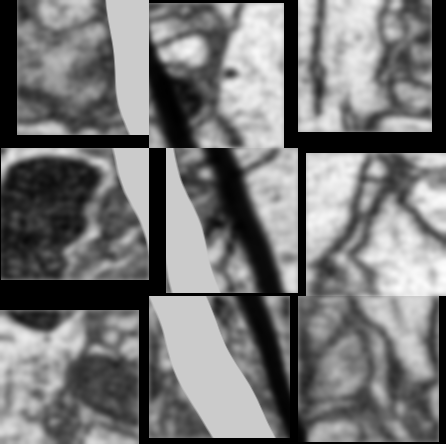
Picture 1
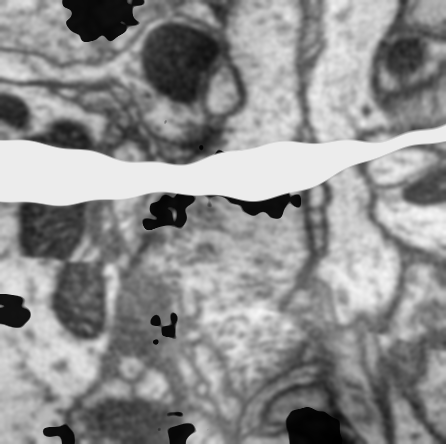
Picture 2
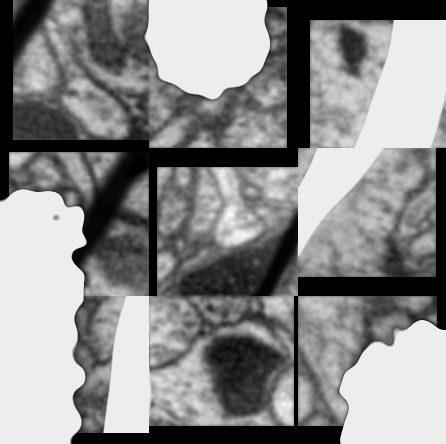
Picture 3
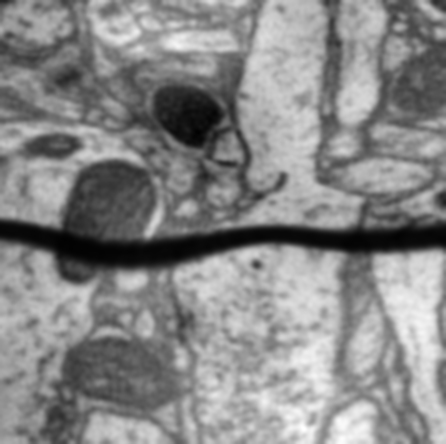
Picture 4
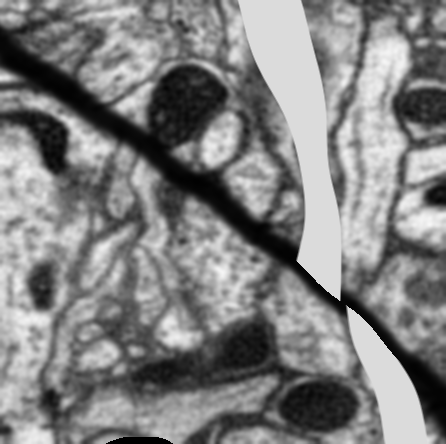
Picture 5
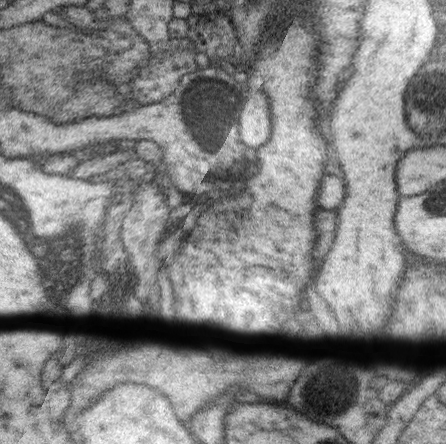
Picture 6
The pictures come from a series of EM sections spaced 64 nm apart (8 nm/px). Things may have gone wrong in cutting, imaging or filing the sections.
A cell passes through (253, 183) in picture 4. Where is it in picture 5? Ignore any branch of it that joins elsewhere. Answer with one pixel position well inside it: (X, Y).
(225, 135)

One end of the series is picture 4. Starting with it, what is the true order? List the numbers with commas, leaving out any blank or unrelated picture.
4, 1, 2, 6, 5, 3

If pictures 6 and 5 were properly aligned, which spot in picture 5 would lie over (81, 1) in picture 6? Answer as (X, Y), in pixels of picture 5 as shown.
(25, 8)

